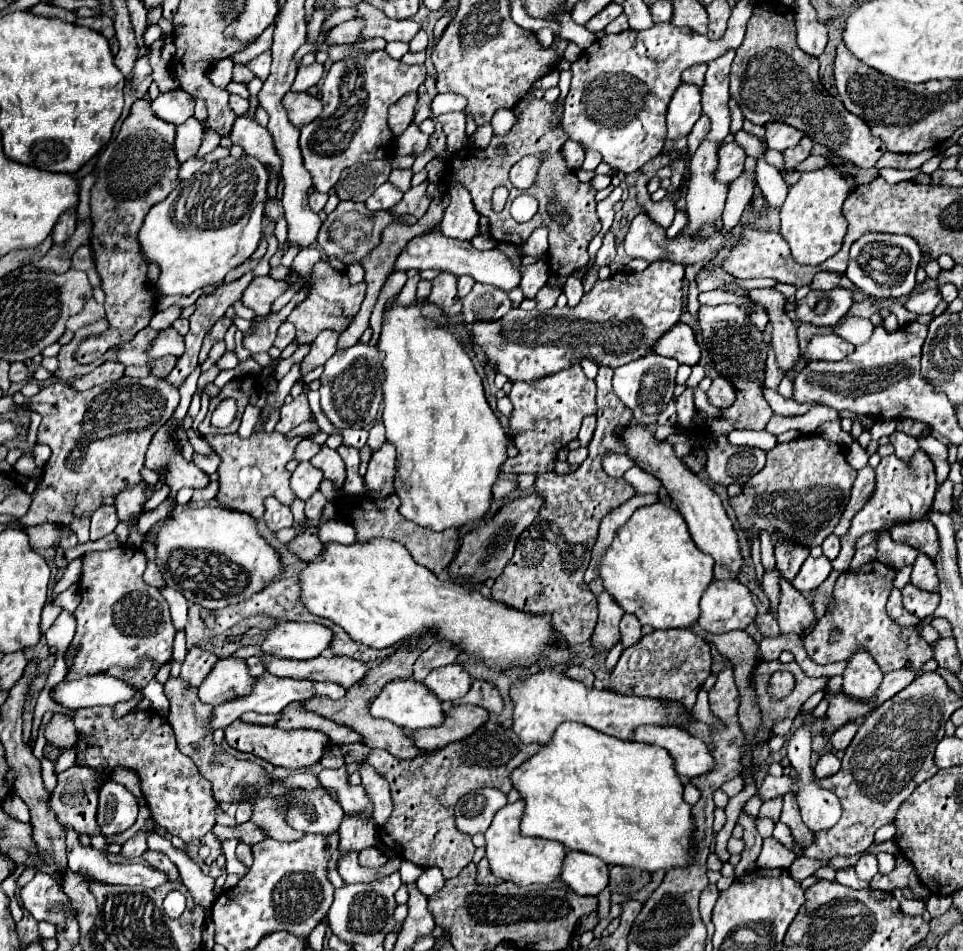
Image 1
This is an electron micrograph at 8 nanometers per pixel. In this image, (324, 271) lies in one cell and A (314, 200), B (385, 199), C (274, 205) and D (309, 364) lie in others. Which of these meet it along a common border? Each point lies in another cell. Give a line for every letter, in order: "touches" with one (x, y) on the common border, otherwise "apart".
A: apart
B: apart
C: apart
D: touches (322, 331)

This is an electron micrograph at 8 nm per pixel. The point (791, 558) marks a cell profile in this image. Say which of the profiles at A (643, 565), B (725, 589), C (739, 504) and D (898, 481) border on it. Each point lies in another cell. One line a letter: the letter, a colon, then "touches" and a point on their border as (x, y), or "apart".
A: apart
B: apart
C: touches (793, 542)
D: apart

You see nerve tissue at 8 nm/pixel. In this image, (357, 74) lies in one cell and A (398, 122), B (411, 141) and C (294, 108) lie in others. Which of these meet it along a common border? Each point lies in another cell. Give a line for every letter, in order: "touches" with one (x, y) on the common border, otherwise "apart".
A: touches (390, 107)
B: touches (394, 145)
C: touches (316, 117)

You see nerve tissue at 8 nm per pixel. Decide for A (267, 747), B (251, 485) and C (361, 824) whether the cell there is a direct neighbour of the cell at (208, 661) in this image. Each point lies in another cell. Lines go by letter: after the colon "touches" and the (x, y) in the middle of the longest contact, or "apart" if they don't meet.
A: apart
B: apart
C: apart

